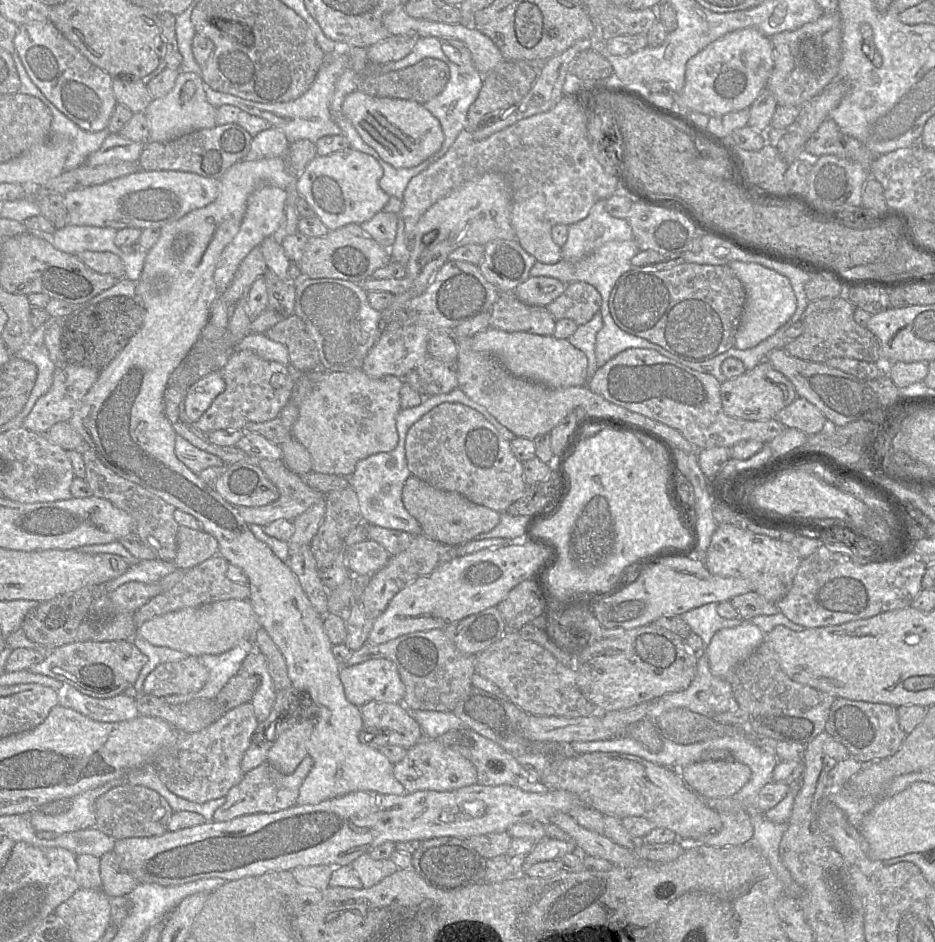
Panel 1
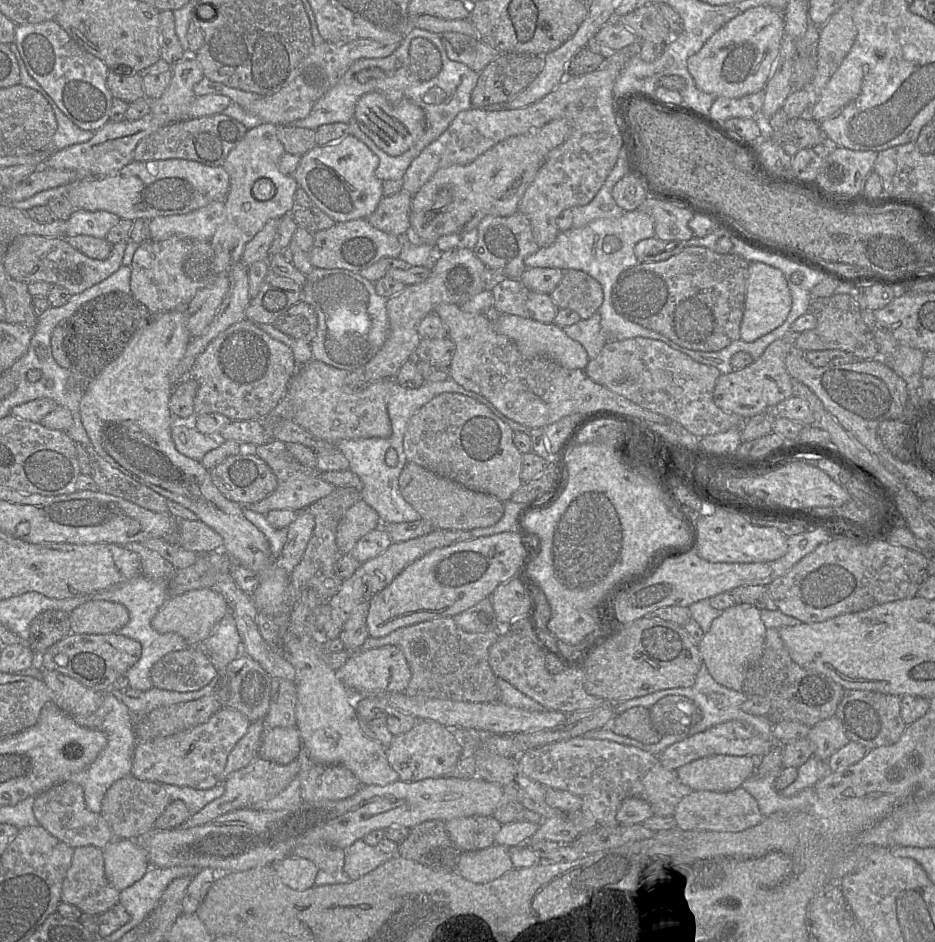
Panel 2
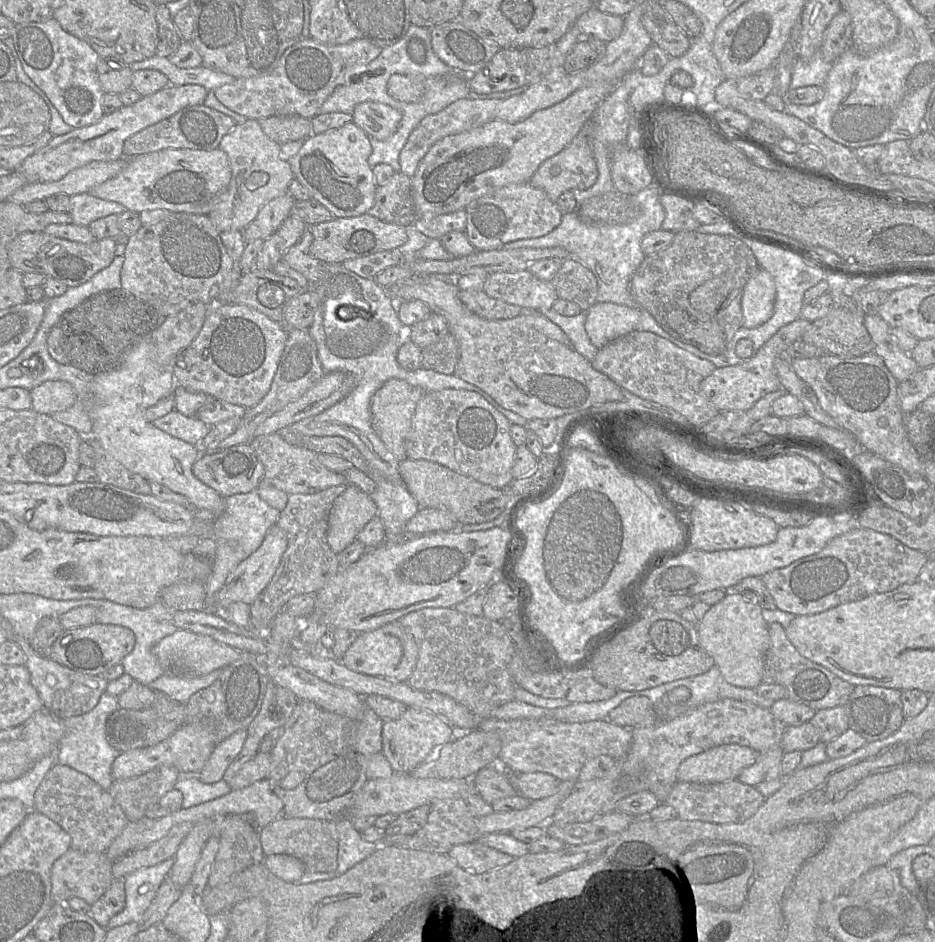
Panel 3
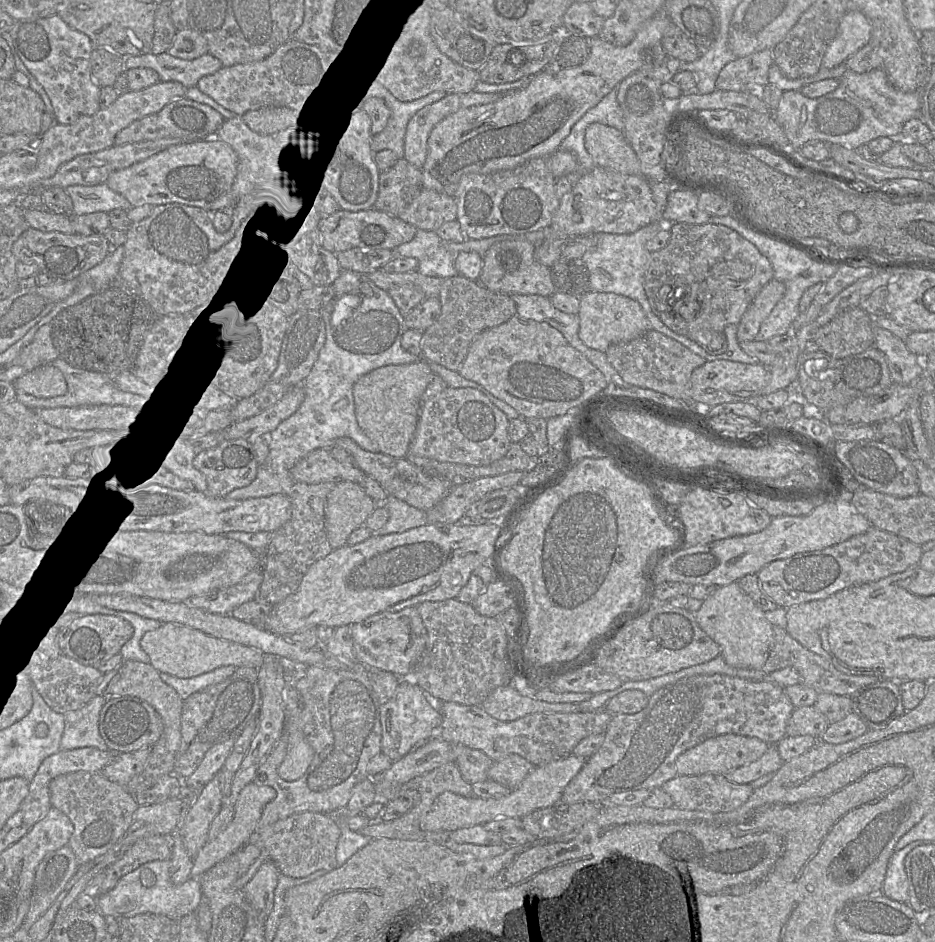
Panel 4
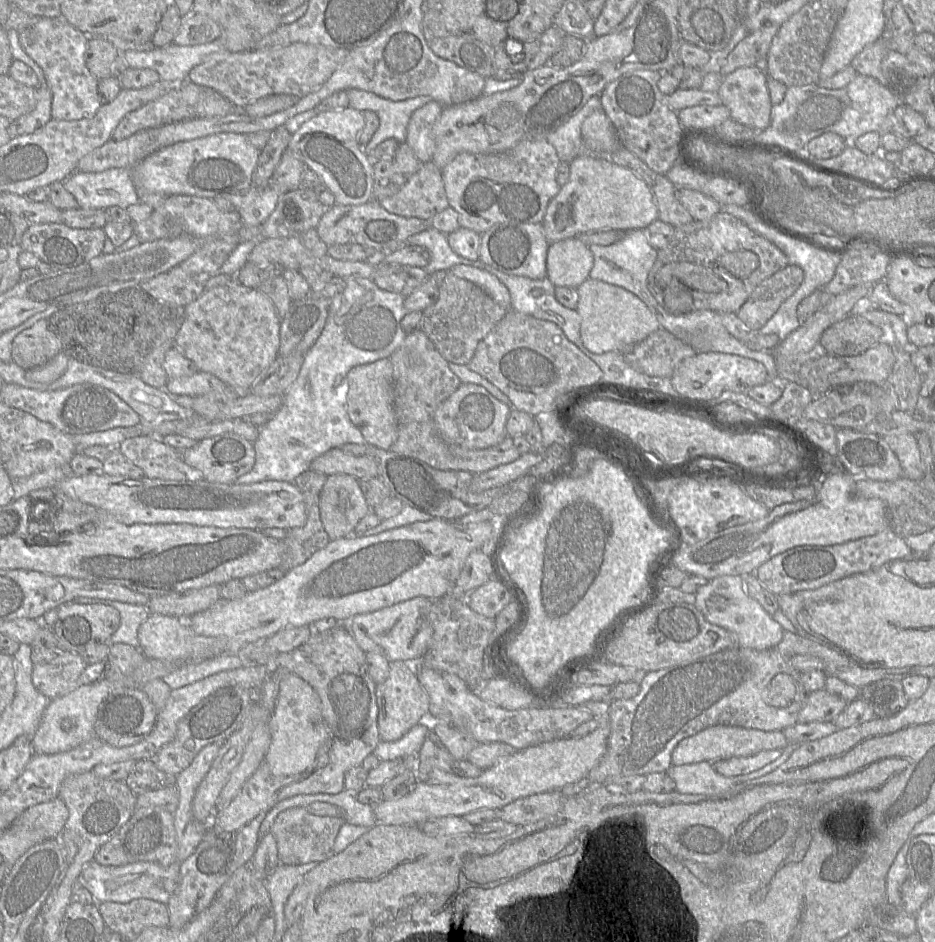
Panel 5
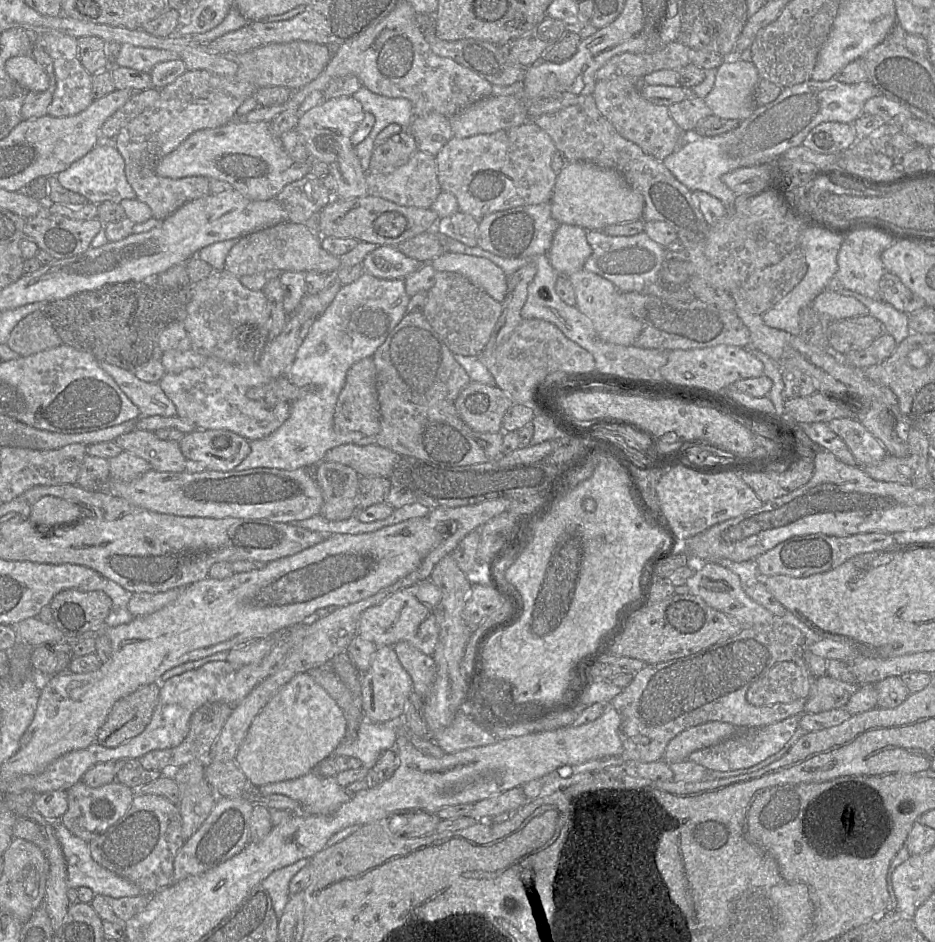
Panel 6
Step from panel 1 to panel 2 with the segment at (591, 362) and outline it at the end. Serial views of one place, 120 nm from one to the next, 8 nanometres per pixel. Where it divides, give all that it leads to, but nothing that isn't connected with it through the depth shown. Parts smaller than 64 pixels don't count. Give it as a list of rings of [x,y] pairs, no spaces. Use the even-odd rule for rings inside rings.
[[[596,311],[588,319],[562,327],[573,340],[579,342],[588,354],[589,360],[595,359],[606,344],[606,336],[600,328],[600,315]]]

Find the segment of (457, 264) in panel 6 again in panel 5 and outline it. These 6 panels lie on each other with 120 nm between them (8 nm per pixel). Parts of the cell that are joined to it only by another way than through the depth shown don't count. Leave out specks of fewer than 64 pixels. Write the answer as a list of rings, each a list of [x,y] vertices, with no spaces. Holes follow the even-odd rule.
[[[468,264],[455,265],[450,271],[457,277],[474,283],[503,308],[512,309],[509,290],[494,274]]]

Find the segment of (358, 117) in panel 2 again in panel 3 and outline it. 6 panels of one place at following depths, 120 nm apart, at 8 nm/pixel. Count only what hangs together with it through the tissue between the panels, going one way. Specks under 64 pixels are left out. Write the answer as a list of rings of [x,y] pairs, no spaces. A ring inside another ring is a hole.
[[[363,102],[353,112],[353,122],[368,136],[386,140],[397,130],[402,119],[399,110],[380,102]]]

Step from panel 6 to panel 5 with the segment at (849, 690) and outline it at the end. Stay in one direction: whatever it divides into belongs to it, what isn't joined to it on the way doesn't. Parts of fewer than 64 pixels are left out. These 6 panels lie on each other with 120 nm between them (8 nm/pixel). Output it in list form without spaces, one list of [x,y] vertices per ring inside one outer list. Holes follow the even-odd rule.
[[[820,689],[808,693],[801,710],[799,711],[797,722],[833,722],[839,714],[846,708],[848,703],[840,696],[830,694],[825,689]]]

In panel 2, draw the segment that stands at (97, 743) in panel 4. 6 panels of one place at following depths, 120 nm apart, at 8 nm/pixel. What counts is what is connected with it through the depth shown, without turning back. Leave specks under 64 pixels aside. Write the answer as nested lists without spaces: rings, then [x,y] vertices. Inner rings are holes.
[[[113,692],[105,694],[101,706],[94,713],[87,716],[72,717],[78,725],[100,730],[107,736],[107,745],[94,762],[83,771],[73,774],[69,779],[82,787],[87,808],[94,813],[100,813],[107,790],[119,779],[131,775],[135,723],[132,722],[129,708]]]

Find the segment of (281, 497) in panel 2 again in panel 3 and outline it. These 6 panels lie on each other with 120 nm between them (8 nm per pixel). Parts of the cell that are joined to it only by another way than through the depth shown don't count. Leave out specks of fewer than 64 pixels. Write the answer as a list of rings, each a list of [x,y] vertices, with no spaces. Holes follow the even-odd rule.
[[[277,432],[257,436],[250,444],[264,466],[264,479],[287,495],[313,494],[329,487],[347,484],[343,473],[331,471],[320,463],[318,454],[288,443]]]

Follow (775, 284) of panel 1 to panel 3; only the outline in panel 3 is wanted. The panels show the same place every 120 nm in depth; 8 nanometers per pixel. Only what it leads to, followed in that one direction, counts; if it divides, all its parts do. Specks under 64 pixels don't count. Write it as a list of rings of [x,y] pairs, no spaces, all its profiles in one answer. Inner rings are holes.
[[[760,268],[744,287],[741,300],[742,326],[756,328],[767,322],[773,315],[775,296],[773,277]]]

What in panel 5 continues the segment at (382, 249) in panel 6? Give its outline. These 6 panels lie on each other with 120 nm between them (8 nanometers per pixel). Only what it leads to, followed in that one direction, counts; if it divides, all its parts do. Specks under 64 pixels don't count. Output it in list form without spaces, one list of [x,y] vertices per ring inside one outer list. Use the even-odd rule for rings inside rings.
[[[382,262],[375,266],[372,280],[379,288],[406,298],[428,276],[424,268],[421,267]]]

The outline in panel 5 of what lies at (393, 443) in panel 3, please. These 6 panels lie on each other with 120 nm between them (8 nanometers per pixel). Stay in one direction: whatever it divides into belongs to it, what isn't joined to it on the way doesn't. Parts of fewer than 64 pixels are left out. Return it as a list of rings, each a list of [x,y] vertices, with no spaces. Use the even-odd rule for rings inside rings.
[[[389,358],[361,364],[347,374],[346,409],[351,422],[361,431],[365,441],[377,448],[390,450],[397,438],[397,422],[393,407],[393,366]]]

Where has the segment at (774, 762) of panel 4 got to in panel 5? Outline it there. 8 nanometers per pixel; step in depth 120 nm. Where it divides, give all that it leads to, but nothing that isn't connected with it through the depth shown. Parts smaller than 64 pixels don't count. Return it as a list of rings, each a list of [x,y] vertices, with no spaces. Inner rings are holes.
[[[766,750],[752,756],[733,757],[712,764],[714,770],[725,777],[747,775],[773,762],[781,754],[780,750]]]

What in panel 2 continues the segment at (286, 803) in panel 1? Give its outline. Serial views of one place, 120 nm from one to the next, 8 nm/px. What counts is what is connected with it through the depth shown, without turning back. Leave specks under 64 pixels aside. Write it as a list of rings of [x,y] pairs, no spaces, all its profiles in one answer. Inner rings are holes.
[[[257,756],[246,767],[231,773],[224,781],[224,794],[208,803],[199,812],[192,814],[182,827],[200,826],[231,811],[253,809],[256,804],[268,801],[284,791],[296,778],[299,770],[300,764],[297,760],[287,765],[282,765]]]

